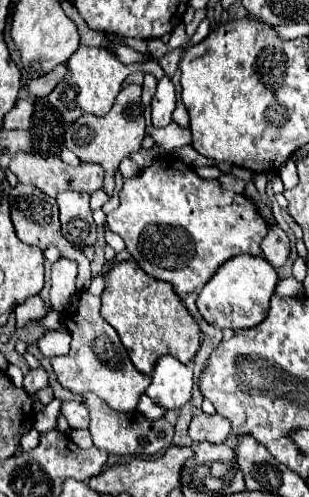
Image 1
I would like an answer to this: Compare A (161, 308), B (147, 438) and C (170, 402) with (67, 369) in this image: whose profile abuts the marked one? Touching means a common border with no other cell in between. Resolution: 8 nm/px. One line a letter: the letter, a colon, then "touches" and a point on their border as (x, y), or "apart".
A: touches (120, 339)
B: touches (106, 402)
C: touches (148, 383)

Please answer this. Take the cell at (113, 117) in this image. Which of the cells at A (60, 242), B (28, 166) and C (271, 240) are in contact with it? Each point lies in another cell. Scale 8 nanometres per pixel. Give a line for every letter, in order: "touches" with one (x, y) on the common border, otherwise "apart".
A: apart
B: touches (99, 167)
C: apart

